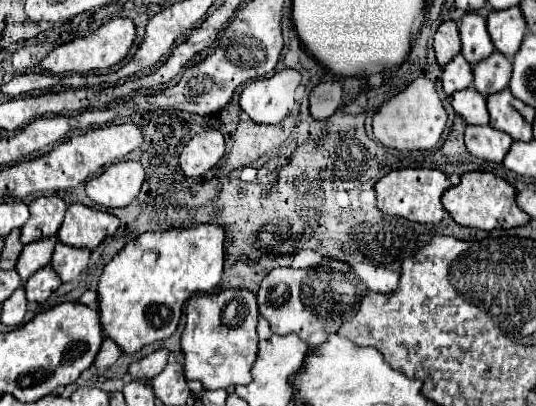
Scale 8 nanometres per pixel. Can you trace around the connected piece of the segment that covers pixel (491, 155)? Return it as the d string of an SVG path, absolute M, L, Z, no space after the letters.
M468 125L466 127L466 147L478 159L502 163L510 145L512 145L512 137L508 133L492 129L490 125L486 127Z

